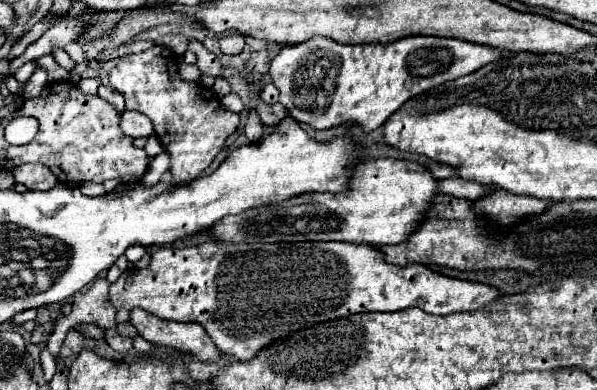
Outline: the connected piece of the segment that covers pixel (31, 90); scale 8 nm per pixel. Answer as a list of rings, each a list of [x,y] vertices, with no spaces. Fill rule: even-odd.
[[[36,65],[36,71],[32,73],[32,77],[28,79],[28,83],[24,87],[24,97],[26,99],[28,97],[36,97],[44,89],[44,85],[46,85],[46,69]]]

